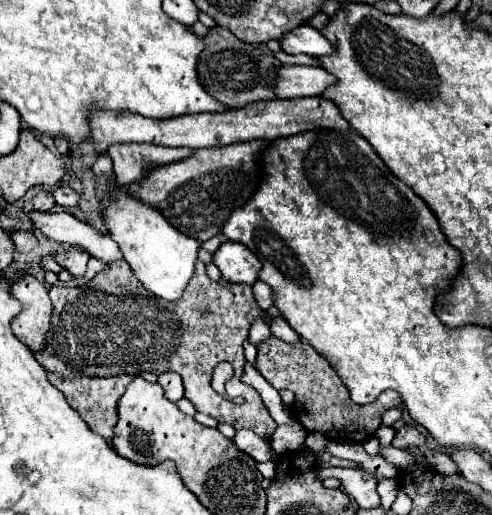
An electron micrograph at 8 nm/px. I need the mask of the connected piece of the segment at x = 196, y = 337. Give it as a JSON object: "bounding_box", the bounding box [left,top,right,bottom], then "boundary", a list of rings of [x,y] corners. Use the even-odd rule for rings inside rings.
{"bounding_box":[34,261,276,439],"boundary":[[[124,261],[102,269],[86,285],[52,285],[50,299],[54,307],[52,327],[46,333],[44,349],[34,353],[46,371],[58,377],[116,377],[122,373],[134,377],[142,371],[154,375],[174,371],[182,377],[186,399],[196,411],[220,423],[230,423],[234,429],[252,429],[264,439],[270,439],[274,433],[276,423],[270,419],[262,397],[242,381],[246,365],[244,341],[250,333],[250,325],[258,317],[272,323],[272,315],[258,307],[250,285],[234,285],[224,279],[214,283],[206,275],[206,265],[198,261],[186,295],[178,303],[170,303],[150,295]],[[222,361],[232,363],[236,371],[238,395],[244,397],[242,405],[230,405],[230,401],[222,399],[211,386],[214,367]]]}

